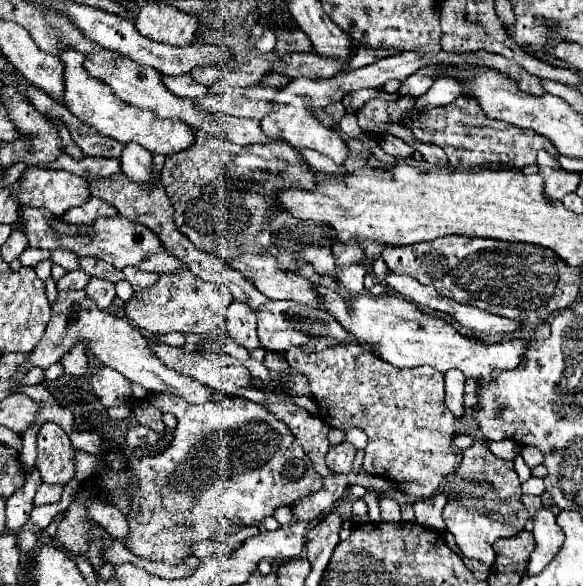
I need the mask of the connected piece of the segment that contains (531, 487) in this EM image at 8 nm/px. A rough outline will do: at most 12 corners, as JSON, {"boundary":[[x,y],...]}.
{"boundary":[[531,477],[521,485],[525,495],[541,495],[543,479]]}

